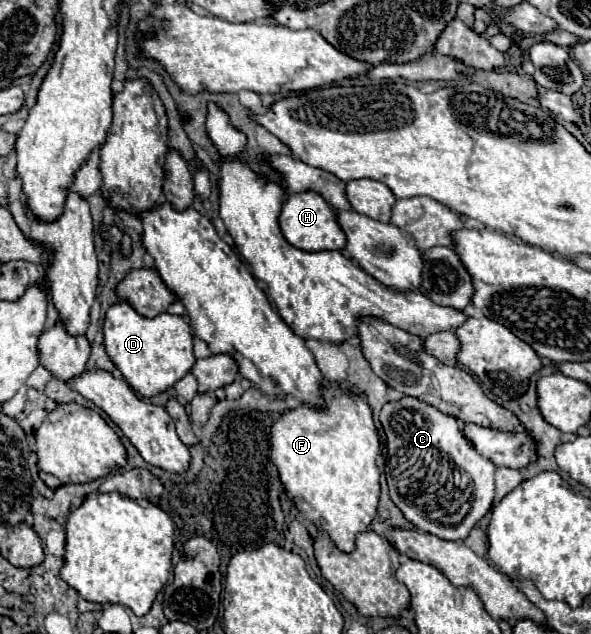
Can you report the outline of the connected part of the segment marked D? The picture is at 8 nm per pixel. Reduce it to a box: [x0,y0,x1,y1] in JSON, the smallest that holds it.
[104,301,194,399]

